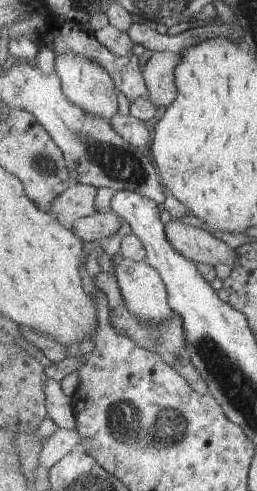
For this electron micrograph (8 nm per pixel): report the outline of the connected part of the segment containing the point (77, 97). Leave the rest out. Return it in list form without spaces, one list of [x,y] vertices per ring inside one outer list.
[[[77,53],[57,55],[55,56],[55,70],[59,73],[62,86],[68,97],[74,103],[79,104],[83,110],[101,115],[108,120],[111,120],[119,112],[115,79],[97,59]]]

